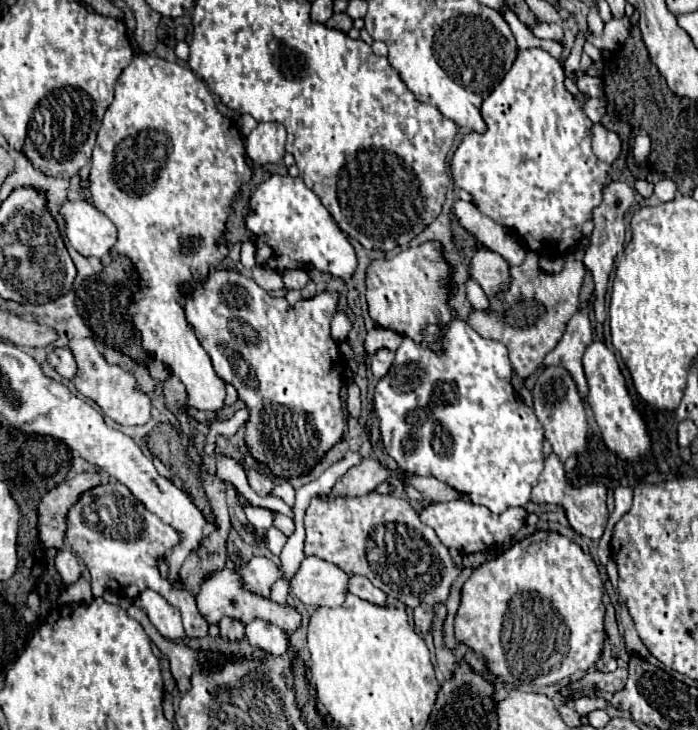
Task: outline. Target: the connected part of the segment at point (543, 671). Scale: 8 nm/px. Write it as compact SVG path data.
M545 530L545 532L535 532L531 536L525 536L523 540L515 542L509 550L505 550L503 554L499 554L497 558L485 562L483 566L479 566L473 576L463 584L461 588L461 604L459 604L459 610L455 614L455 638L457 642L469 646L475 656L479 660L485 662L485 670L487 674L493 674L497 678L501 678L507 686L513 686L517 690L539 690L543 686L549 686L549 684L557 684L561 682L563 678L575 674L575 672L585 672L589 670L597 658L601 656L603 652L603 642L605 642L605 630L603 630L603 616L605 616L605 606L601 602L603 598L603 580L599 576L599 568L597 564L593 562L591 554L585 554L575 542L571 542L569 538L561 536L559 532L551 532L551 530Z

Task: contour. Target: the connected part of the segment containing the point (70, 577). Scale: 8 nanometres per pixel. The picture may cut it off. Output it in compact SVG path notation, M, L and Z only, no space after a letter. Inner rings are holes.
M61 548L57 552L57 558L55 558L55 568L61 576L61 582L63 586L71 586L75 584L79 578L81 578L81 566L79 566L79 560L77 556L67 550L67 548Z

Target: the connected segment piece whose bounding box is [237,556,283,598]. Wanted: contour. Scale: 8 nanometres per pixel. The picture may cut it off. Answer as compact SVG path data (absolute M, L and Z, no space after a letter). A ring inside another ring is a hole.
M255 556L253 560L243 562L237 568L237 572L243 578L245 586L263 598L269 598L271 584L283 576L283 572L271 560L263 558L263 556Z

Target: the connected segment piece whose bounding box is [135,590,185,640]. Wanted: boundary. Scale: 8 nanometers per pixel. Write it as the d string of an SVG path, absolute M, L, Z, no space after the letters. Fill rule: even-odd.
M145 590L135 598L135 606L147 614L149 622L159 630L161 636L171 640L185 636L179 608L173 608L161 594Z

